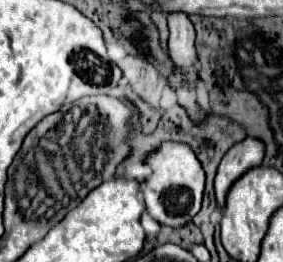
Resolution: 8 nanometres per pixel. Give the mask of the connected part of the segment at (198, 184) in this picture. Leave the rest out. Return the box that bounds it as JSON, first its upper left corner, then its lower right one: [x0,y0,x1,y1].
[142,141,204,227]

